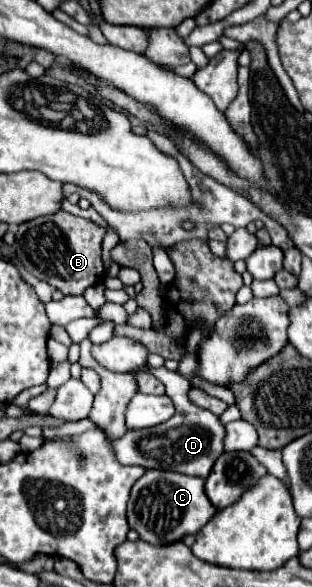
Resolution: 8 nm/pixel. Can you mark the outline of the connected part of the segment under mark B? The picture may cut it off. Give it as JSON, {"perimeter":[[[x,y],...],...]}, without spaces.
{"perimeter":[[[58,211],[54,215],[44,215],[32,221],[26,221],[16,231],[16,257],[20,263],[38,279],[50,283],[54,289],[60,289],[64,295],[82,295],[88,287],[100,283],[106,275],[102,261],[102,237],[106,229]]]}

